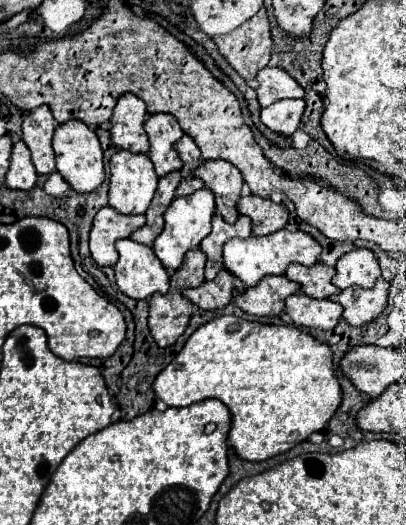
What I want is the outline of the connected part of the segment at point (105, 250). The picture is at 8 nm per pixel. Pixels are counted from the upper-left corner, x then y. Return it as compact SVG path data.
M112 206L102 208L92 224L90 232L90 254L98 266L114 266L118 260L118 252L114 242L120 238L128 238L134 230L144 226L144 214L126 216L116 212Z

